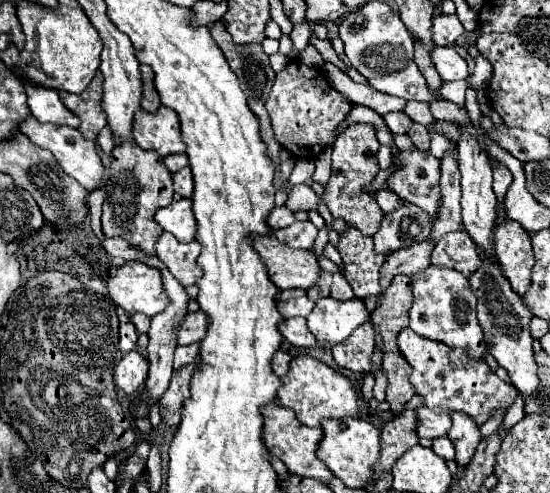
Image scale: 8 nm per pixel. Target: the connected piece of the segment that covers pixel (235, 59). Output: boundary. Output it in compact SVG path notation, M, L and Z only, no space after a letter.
M221 21L211 23L211 35L213 35L215 43L219 45L219 49L223 49L223 55L227 57L227 63L229 63L231 71L239 77L241 89L243 89L243 91L247 93L247 97L249 97L249 107L255 109L255 115L259 115L259 119L261 119L261 135L263 135L263 141L267 143L267 155L271 155L271 161L273 161L275 165L279 165L281 145L279 145L277 139L273 137L271 121L269 121L269 115L267 115L267 111L265 111L265 101L267 101L269 91L271 91L273 81L275 81L275 73L273 73L273 69L271 69L269 55L263 51L261 43L247 43L247 45L237 45L237 43L233 43L231 35L227 33L225 23L221 23Z

